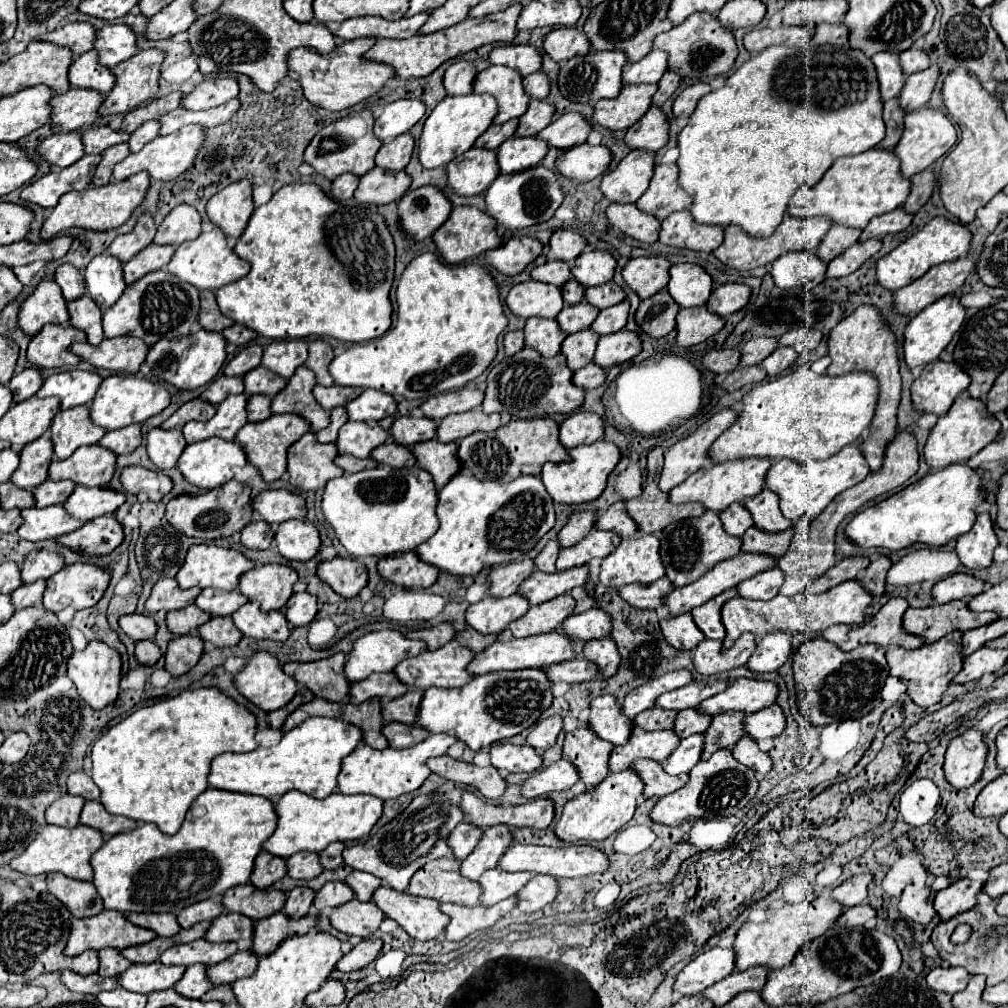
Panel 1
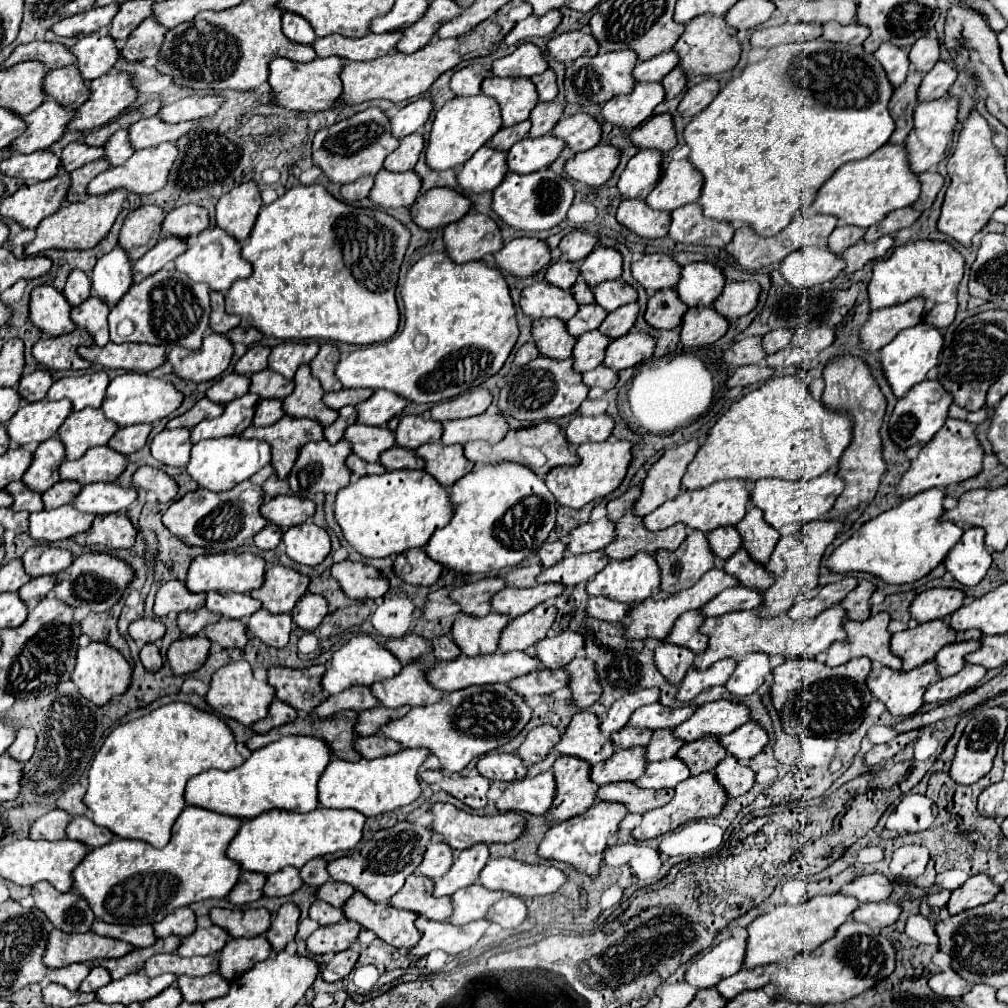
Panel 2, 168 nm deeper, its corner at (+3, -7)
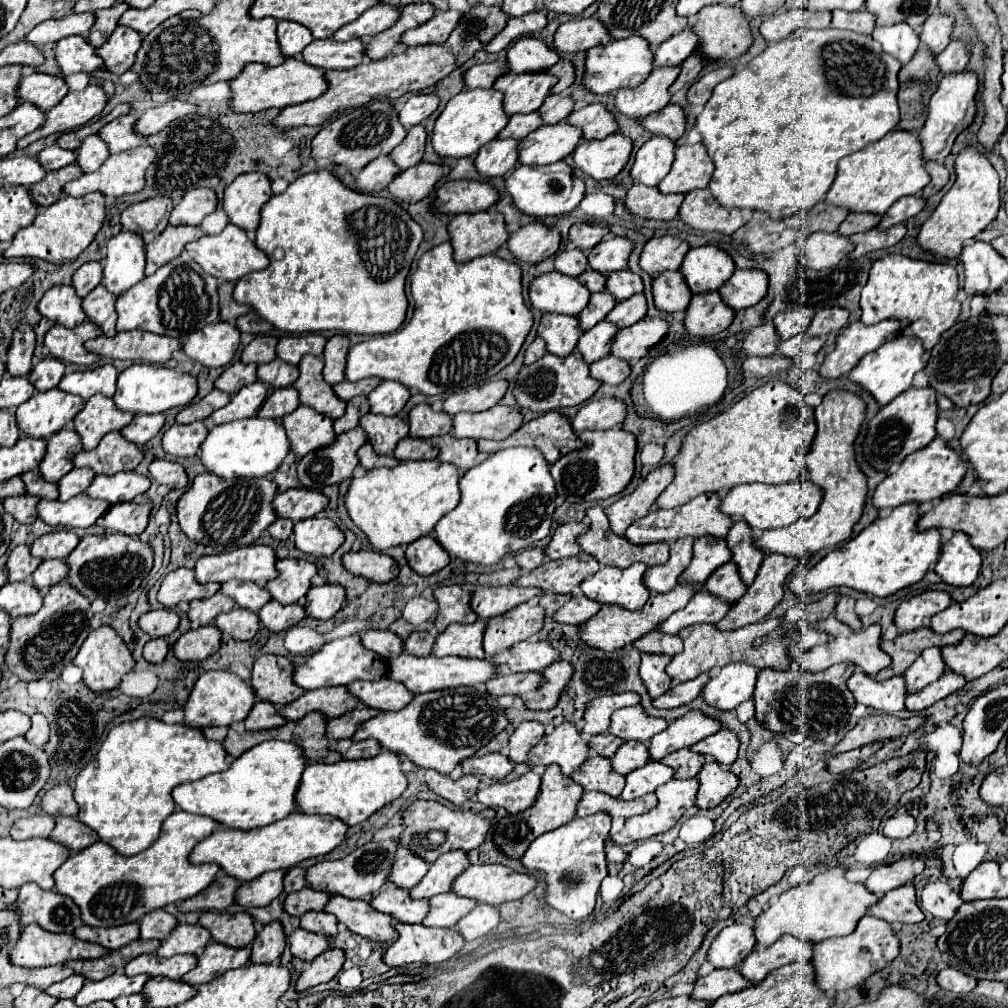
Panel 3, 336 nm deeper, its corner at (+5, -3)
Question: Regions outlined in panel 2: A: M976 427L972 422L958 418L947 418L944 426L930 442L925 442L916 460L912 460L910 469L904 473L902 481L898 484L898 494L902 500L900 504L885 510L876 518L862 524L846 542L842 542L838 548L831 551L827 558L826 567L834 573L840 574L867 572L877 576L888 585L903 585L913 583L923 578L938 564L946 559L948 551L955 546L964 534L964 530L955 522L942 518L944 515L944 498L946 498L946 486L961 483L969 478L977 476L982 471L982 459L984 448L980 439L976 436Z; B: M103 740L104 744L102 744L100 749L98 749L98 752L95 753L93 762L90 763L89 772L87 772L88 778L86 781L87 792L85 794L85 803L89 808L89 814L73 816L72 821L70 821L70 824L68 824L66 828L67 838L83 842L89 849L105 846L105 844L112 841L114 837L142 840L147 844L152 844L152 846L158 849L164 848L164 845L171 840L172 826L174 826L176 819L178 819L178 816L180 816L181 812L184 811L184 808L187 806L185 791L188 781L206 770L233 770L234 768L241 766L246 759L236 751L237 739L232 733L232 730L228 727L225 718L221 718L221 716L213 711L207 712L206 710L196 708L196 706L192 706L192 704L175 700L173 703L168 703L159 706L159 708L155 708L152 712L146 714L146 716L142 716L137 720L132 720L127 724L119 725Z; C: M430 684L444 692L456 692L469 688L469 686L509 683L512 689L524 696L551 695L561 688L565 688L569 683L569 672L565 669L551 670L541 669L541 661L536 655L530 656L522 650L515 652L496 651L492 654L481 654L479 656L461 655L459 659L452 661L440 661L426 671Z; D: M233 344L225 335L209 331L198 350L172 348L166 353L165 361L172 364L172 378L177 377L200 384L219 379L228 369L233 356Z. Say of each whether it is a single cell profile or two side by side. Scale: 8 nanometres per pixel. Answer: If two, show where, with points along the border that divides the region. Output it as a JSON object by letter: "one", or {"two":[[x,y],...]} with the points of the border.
{"A":{"two":[[943,489],[934,486],[902,499]]},"B":{"two":[[89,813],[95,823],[105,826],[115,836]]},"C":{"two":[[540,669],[533,669],[524,675],[514,677],[509,683]]},"D":"one"}

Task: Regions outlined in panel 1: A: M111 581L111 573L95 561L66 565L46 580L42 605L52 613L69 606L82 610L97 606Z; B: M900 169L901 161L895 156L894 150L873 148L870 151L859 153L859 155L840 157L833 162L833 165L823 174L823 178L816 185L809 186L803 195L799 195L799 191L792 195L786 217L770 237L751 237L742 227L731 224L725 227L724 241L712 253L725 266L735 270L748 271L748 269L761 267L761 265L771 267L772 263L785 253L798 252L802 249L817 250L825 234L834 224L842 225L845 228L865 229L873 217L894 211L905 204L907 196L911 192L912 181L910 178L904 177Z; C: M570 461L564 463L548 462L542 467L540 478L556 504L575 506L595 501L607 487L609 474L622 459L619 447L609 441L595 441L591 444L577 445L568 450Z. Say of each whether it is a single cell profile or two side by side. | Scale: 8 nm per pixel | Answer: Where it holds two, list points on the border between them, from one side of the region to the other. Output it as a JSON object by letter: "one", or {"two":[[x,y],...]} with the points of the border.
{"A":"one","B":{"two":[[787,215],[799,216],[801,218],[816,215],[826,216],[833,224]]},"C":"one"}

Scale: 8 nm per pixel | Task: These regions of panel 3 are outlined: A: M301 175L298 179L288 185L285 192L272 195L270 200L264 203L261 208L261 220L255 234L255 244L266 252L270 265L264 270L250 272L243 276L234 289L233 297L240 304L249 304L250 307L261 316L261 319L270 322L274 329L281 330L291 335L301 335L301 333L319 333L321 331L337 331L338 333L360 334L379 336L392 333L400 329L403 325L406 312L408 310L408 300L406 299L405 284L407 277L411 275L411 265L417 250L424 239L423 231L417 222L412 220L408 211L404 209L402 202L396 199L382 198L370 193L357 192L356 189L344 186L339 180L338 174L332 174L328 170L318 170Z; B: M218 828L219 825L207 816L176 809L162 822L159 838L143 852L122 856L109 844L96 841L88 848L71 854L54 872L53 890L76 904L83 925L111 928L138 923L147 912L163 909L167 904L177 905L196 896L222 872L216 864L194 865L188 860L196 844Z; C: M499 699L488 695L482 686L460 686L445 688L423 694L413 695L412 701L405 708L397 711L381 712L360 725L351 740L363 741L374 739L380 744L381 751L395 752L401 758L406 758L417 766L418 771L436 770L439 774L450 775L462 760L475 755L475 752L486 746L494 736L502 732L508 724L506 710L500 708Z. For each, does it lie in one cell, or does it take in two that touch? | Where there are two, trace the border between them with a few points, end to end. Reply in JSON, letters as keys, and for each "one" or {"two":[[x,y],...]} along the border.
{"A":"one","B":"one","C":"one"}

